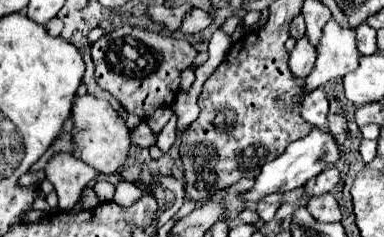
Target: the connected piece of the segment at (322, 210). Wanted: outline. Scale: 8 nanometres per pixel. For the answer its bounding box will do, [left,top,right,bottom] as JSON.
[307,193,341,221]

